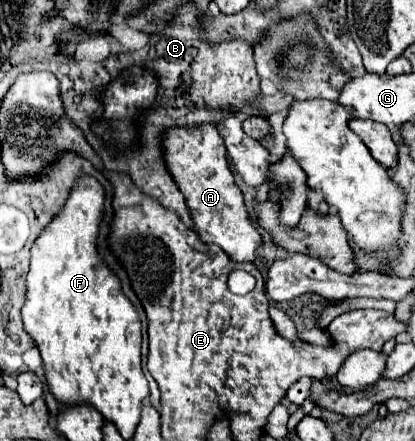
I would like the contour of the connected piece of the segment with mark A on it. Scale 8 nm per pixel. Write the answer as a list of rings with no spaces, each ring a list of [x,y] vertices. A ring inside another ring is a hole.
[[[214,124],[198,128],[170,128],[164,136],[166,164],[178,188],[186,196],[192,222],[198,236],[206,244],[218,244],[236,262],[256,262],[260,258],[262,236],[254,226],[244,196],[234,182],[234,174],[226,160],[226,146]]]

